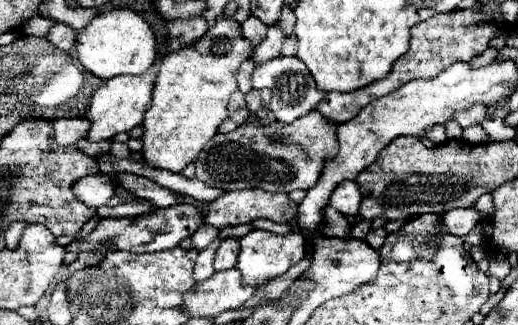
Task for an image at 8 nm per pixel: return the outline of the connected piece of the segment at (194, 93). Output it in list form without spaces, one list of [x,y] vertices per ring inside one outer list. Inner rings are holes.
[[[217,16],[215,26],[211,26],[195,44],[183,46],[181,52],[171,52],[173,58],[181,58],[185,66],[177,68],[177,76],[173,74],[173,90],[169,88],[169,54],[163,58],[155,88],[153,102],[155,108],[163,110],[163,116],[153,116],[151,108],[145,112],[143,122],[143,160],[159,170],[167,170],[173,174],[181,174],[189,162],[199,158],[199,152],[205,144],[219,132],[219,126],[229,118],[227,102],[231,94],[237,90],[237,70],[241,62],[253,56],[253,44],[243,36],[241,26],[233,16]],[[155,130],[155,132],[153,132]]]

